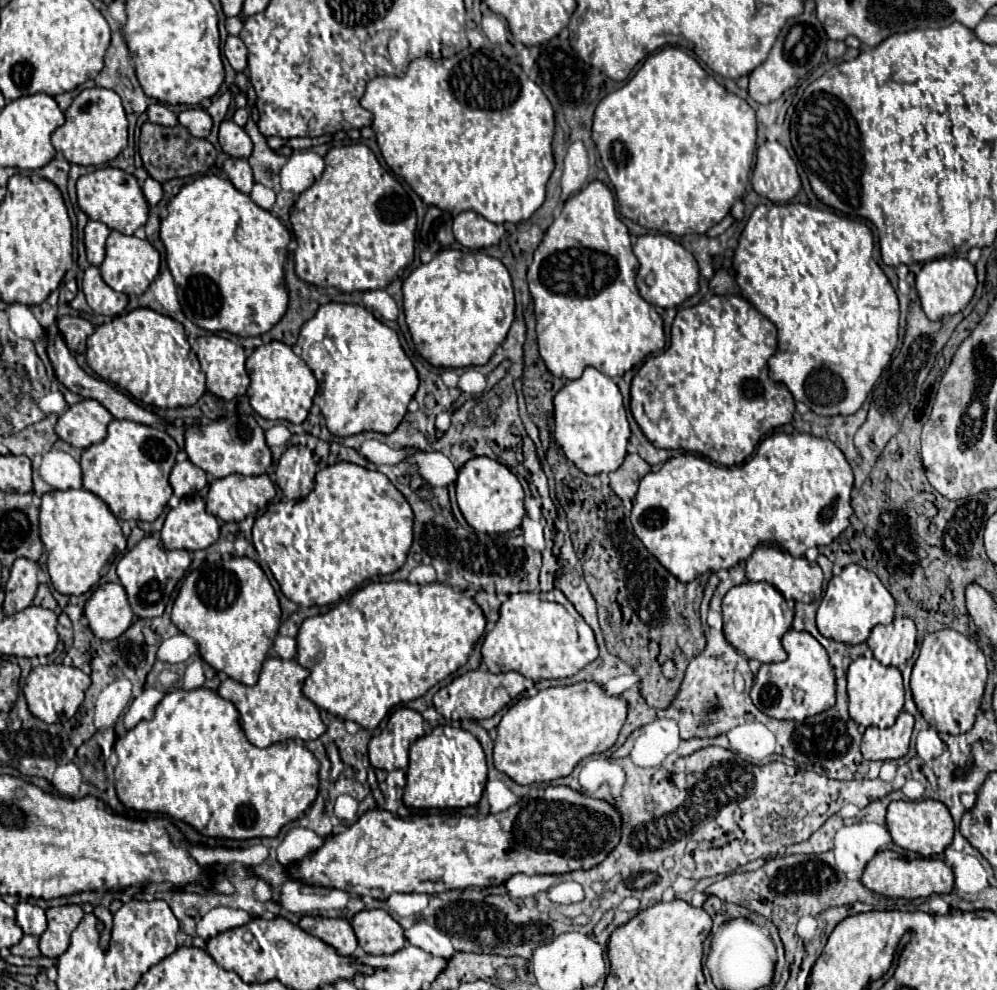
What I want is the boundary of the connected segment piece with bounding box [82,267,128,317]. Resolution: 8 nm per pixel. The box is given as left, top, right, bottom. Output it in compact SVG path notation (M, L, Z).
M88 267L86 269L82 291L86 295L88 305L98 315L110 315L110 317L114 317L114 315L120 315L126 309L126 305L128 305L128 297L124 293L118 293L118 291L110 289L102 281L98 267Z

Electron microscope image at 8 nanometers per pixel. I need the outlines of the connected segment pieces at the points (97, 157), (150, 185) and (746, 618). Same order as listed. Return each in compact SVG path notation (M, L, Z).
M94 87L80 91L72 105L64 111L66 123L52 135L52 145L64 155L68 163L102 165L112 161L128 145L128 119L120 97L114 91Z
M148 177L148 179L144 181L144 185L142 185L142 193L144 193L148 205L156 205L156 203L162 199L162 185L160 185L156 179Z
M740 583L732 587L722 599L724 615L724 635L728 643L744 653L748 659L758 659L760 663L784 661L788 655L782 647L782 635L790 629L794 611L786 607L784 597L768 583Z

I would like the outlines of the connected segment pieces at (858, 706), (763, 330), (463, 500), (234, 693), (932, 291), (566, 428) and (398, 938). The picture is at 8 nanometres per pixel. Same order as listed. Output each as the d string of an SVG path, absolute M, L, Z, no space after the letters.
M870 651L858 657L848 667L848 711L850 717L862 727L892 727L896 717L900 715L904 705L904 685L902 675L896 667L884 667L880 661L874 659Z
M710 295L694 307L680 309L672 323L670 347L646 359L630 385L630 411L646 439L660 449L700 453L720 465L742 465L762 435L792 421L794 397L768 377L768 359L776 351L776 327L740 295Z
M480 457L480 459L470 459L460 471L456 479L456 497L460 511L468 525L474 531L482 533L508 533L520 527L522 517L524 517L524 491L516 475L504 467L502 463Z
M270 657L264 661L256 685L248 687L234 679L226 679L218 687L218 695L236 705L242 717L242 729L252 745L268 747L272 743L288 739L288 723L296 729L296 735L302 741L310 741L310 739L318 739L326 731L326 725L320 719L318 707L302 695L302 685L306 675L308 669L300 667L296 659L284 661L280 657Z
M942 257L928 261L922 265L920 273L916 275L916 291L920 305L930 321L940 321L946 315L960 313L972 299L976 289L976 271L974 265L964 257Z
M586 367L584 375L568 381L554 397L554 439L564 455L586 475L616 471L630 439L630 427L618 385L594 367Z
M364 909L350 921L358 947L368 955L390 955L404 947L404 931L384 909Z

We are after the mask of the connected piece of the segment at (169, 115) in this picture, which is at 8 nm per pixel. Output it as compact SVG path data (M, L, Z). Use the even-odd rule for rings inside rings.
M162 103L150 105L150 107L146 109L146 113L148 113L148 121L158 123L158 125L170 125L170 127L172 127L172 125L178 123L176 113L174 113L172 109L168 109L166 105L162 105Z

